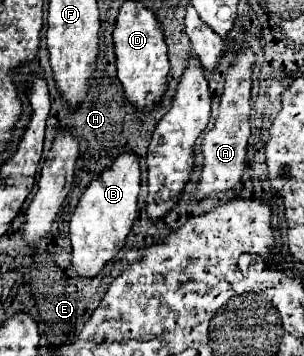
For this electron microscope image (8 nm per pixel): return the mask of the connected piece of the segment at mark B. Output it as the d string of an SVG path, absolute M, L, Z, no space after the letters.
M132 151L116 155L108 169L98 173L82 193L78 209L70 219L72 267L80 277L96 277L98 271L124 247L126 235L136 217L136 201L140 191L140 165Z

